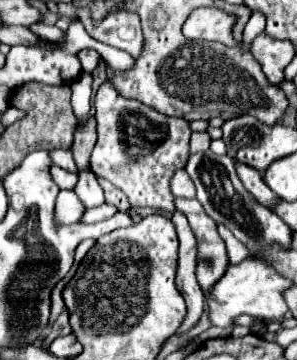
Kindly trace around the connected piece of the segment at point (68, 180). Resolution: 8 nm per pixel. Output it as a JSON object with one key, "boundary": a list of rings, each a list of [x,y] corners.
{"boundary":[[[65,170],[65,175],[51,175],[54,182],[59,186],[61,190],[74,189],[77,181],[78,181],[78,174],[77,173],[70,173]]]}

